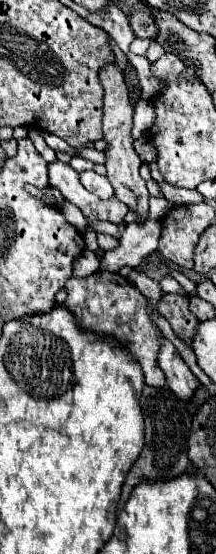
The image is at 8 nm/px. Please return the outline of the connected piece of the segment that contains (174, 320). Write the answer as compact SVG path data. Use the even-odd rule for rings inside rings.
M164 295L164 299L158 303L158 311L162 317L168 319L174 333L190 345L190 337L198 327L198 319L188 309L188 297L186 295Z

